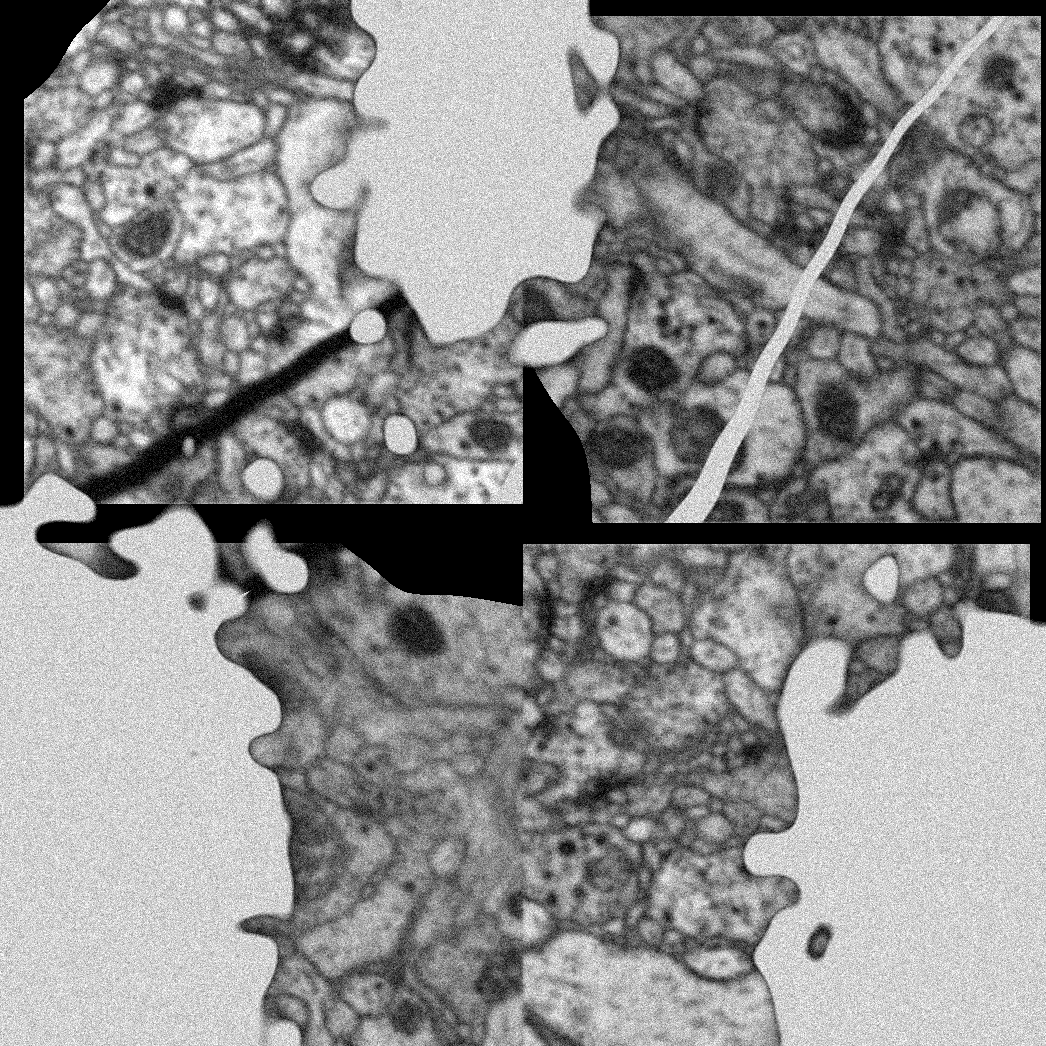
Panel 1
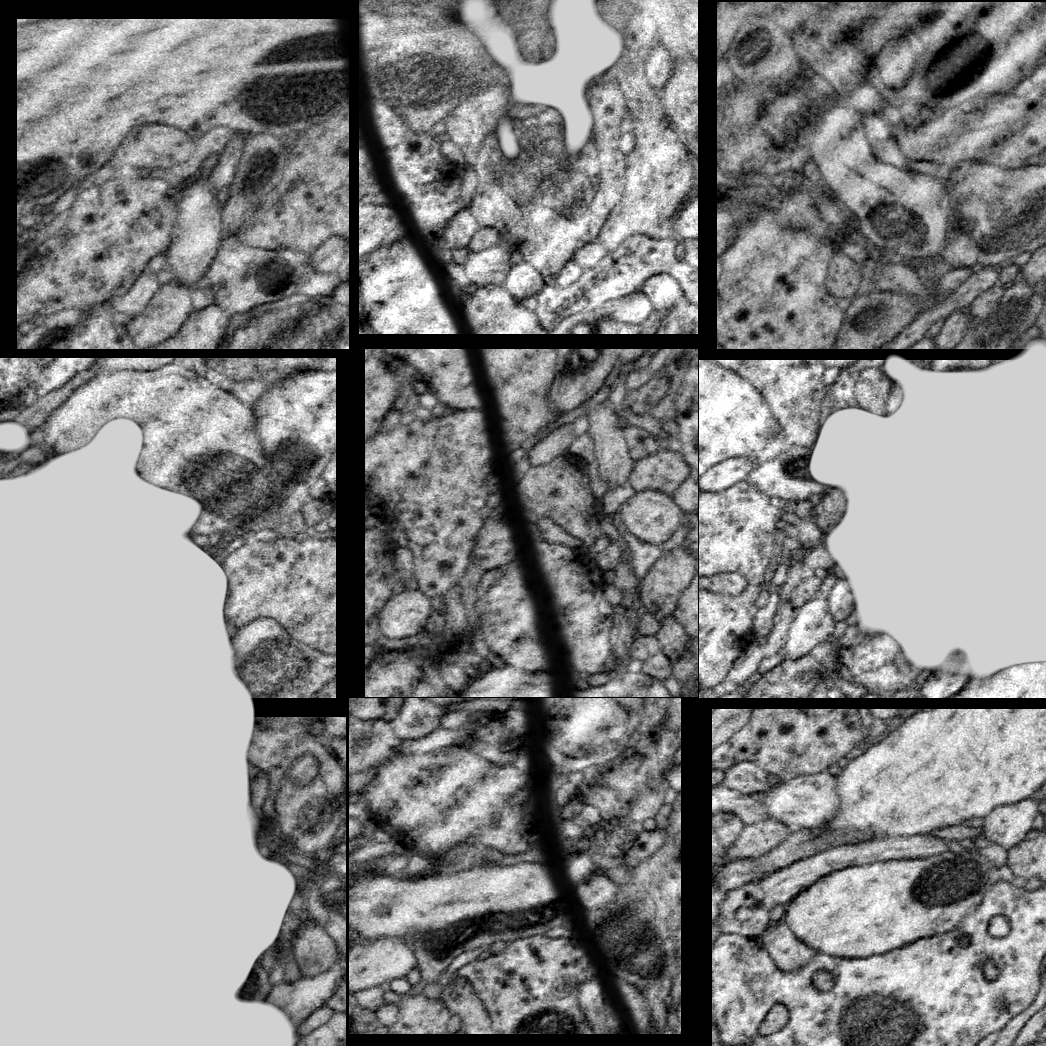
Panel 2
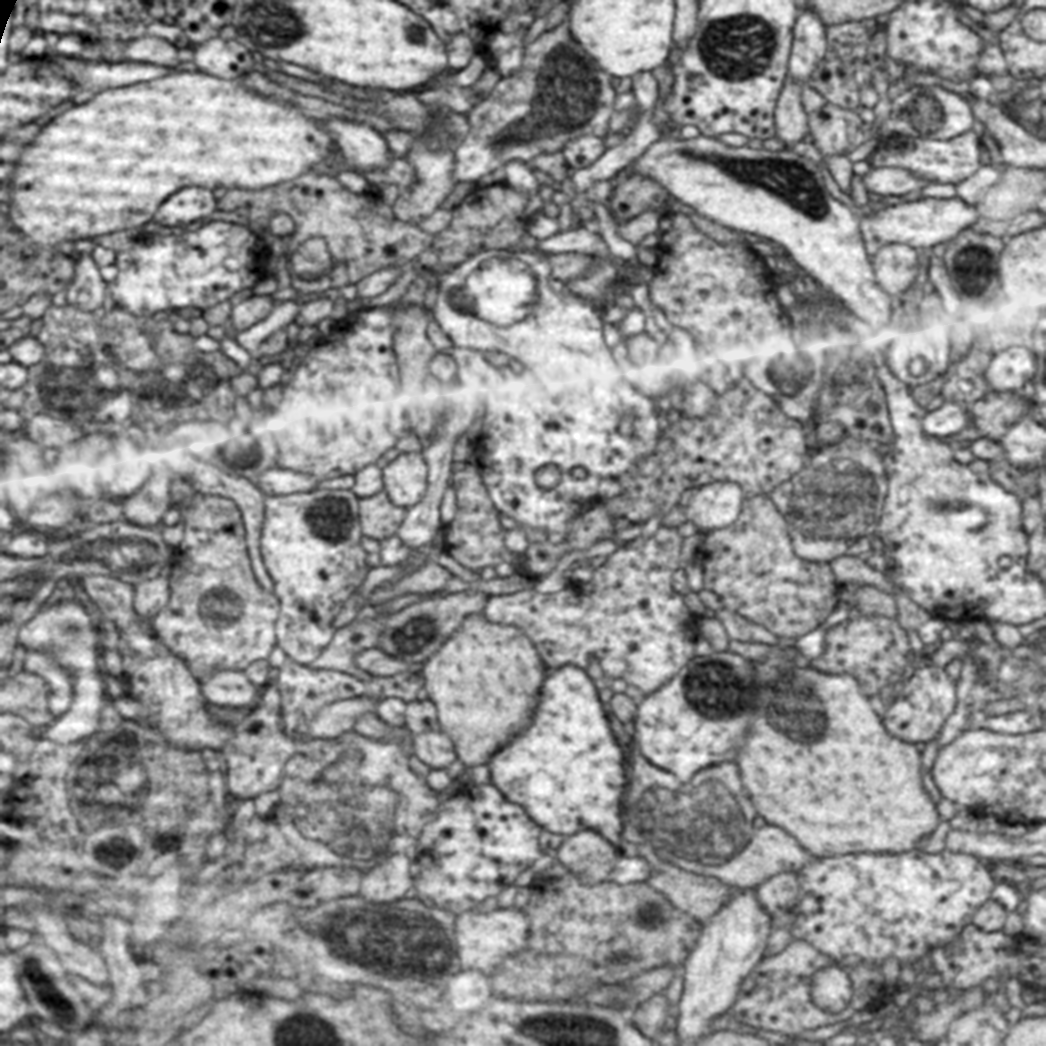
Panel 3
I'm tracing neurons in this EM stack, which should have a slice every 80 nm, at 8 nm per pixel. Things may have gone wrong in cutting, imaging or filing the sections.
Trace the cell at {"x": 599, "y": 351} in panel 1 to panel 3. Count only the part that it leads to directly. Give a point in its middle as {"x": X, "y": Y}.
{"x": 791, "y": 125}

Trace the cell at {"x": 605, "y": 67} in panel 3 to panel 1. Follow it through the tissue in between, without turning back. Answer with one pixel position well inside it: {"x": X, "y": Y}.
{"x": 753, "y": 435}

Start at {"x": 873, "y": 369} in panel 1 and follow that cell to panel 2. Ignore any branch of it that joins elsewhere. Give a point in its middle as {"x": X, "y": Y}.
{"x": 595, "y": 889}

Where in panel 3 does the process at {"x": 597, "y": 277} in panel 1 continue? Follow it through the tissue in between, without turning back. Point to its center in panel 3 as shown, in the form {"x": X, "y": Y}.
{"x": 834, "y": 132}

